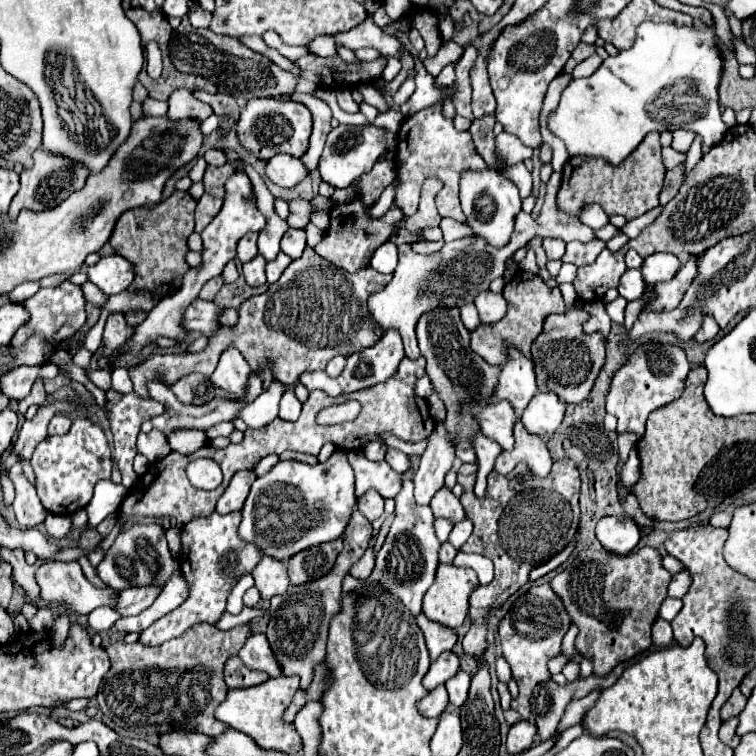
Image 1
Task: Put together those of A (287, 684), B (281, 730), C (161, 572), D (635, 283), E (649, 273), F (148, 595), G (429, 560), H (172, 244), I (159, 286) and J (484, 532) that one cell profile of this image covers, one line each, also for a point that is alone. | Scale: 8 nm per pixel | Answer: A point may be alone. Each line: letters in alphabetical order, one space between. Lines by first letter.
A B
C
D
E
F
G
H I
J

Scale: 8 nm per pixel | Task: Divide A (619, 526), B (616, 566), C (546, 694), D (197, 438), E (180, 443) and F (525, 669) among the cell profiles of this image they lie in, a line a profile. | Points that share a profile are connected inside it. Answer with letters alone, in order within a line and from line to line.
A
B
C
D E
F

